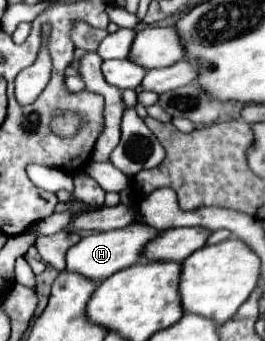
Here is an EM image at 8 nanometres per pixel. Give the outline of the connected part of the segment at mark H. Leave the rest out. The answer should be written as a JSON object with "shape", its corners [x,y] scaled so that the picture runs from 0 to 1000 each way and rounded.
{"shape":[[[498,651],[468,669],[415,674],[415,680],[340,686],[257,733],[257,745],[249,745],[257,792],[294,798],[340,821],[400,821],[430,798],[513,774],[543,751],[543,710],[566,710],[574,698],[589,698],[589,686],[604,686],[604,680],[574,674],[574,663],[536,657],[536,651]]]}

